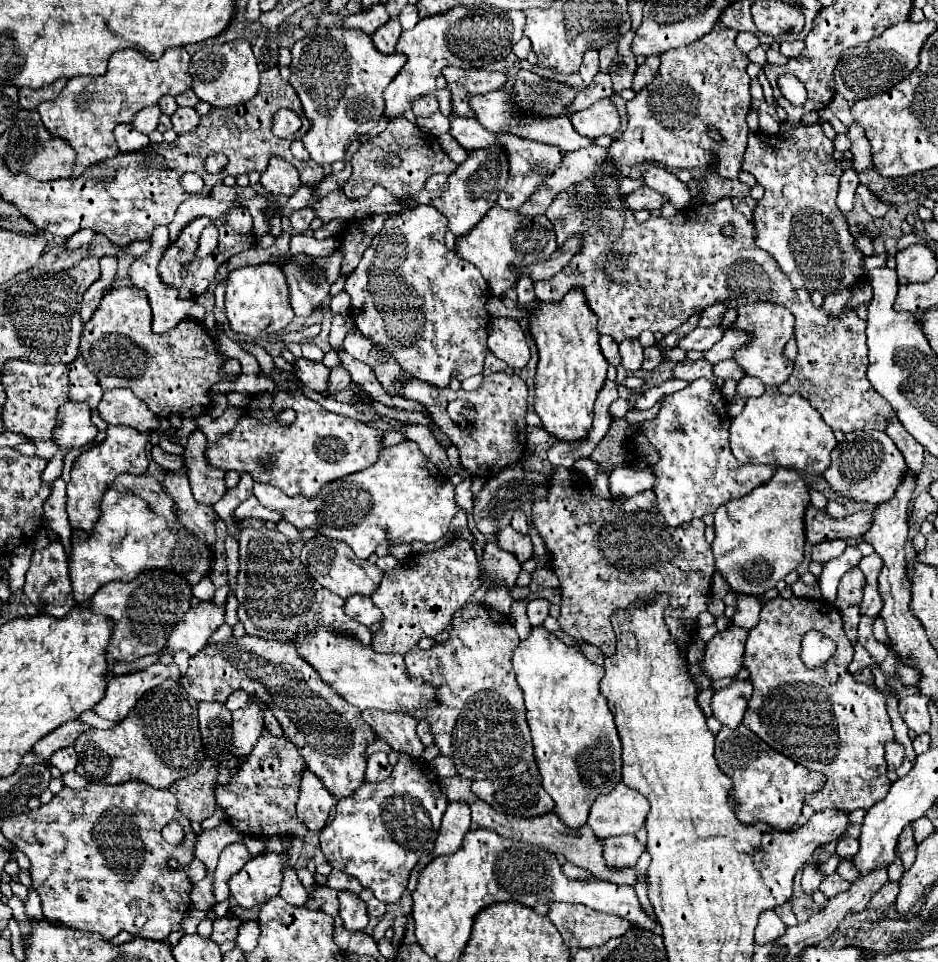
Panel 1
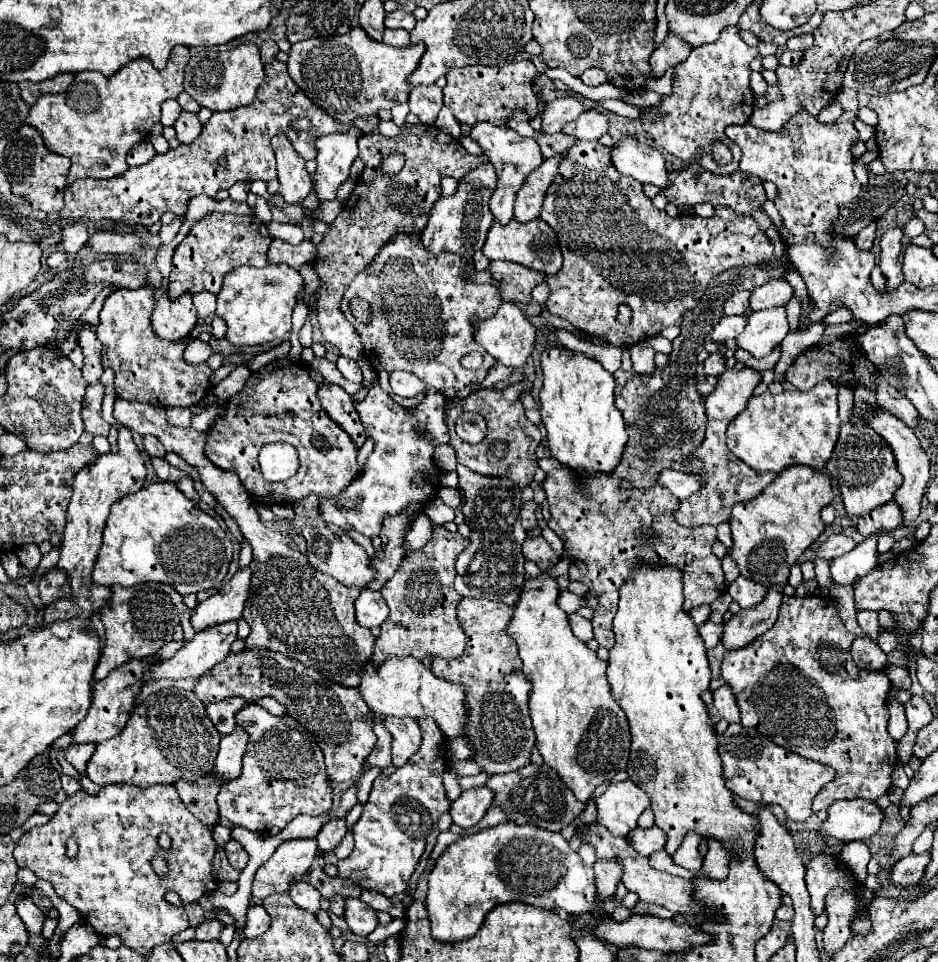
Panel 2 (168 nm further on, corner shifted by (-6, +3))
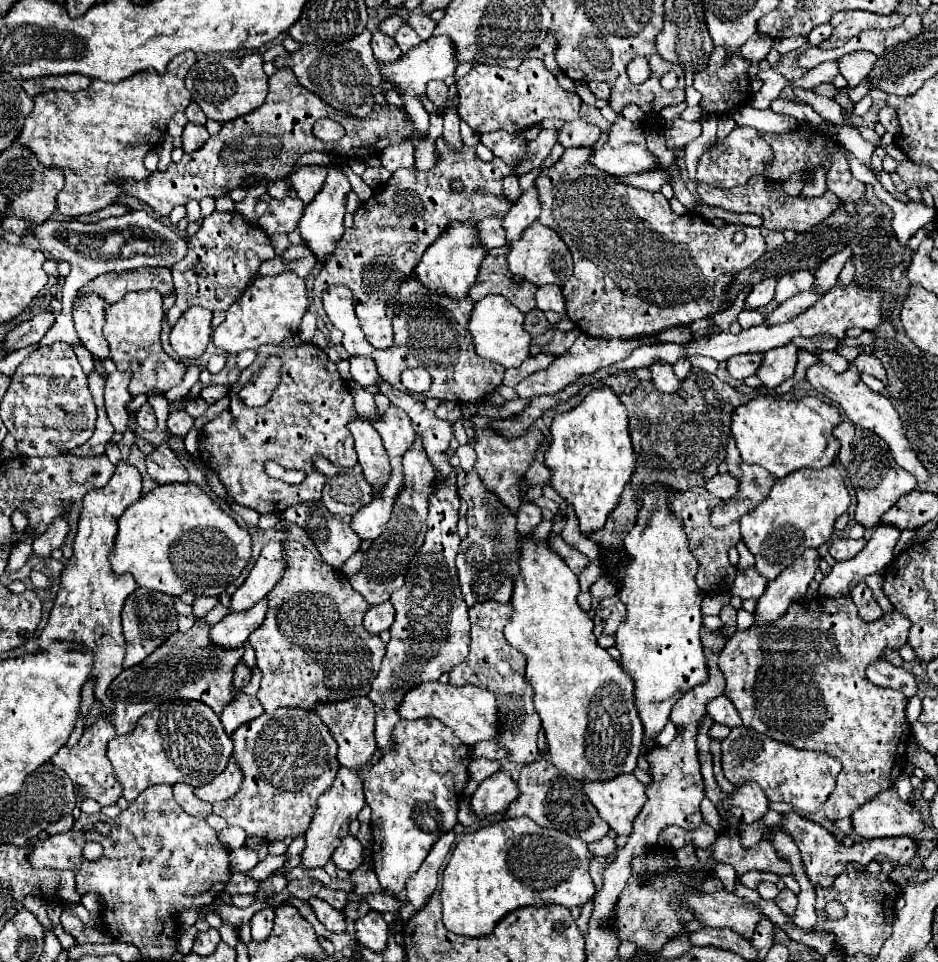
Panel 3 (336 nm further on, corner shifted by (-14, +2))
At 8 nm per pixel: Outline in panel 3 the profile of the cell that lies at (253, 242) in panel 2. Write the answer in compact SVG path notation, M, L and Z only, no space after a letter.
M212 212L200 226L200 230L188 240L188 254L176 266L172 266L172 278L176 286L176 302L168 310L170 324L192 306L204 306L206 310L226 310L244 286L258 274L264 260L274 258L274 246L270 236L258 226L248 222L240 212Z

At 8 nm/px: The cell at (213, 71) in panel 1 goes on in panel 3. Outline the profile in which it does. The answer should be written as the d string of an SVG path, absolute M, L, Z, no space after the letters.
M258 52L242 58L228 58L222 54L202 54L188 72L186 86L192 92L192 100L200 104L200 108L208 118L228 122L264 104L264 98L268 94L268 76L262 68L262 56Z

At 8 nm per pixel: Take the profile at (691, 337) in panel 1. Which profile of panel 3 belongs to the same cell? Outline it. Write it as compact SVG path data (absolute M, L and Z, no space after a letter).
M756 310L752 312L740 312L738 314L738 322L740 322L740 326L742 326L742 330L748 330L748 328L752 328L752 326L758 326L758 324L762 324L764 322L764 316L762 314L758 314Z

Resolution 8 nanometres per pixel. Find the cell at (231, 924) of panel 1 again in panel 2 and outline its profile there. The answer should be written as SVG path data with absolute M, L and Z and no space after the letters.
M212 919L212 921L204 921L202 925L198 925L196 929L196 941L212 941L212 939L218 939L220 933L224 929L224 923L218 921L218 919Z

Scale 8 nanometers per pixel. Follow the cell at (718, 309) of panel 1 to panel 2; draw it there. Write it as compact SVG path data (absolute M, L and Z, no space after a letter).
M740 291L732 295L724 303L724 315L744 315L748 309L748 299L750 299L750 291Z

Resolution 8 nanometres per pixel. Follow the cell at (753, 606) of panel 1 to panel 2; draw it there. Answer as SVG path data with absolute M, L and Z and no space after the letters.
M738 577L728 585L728 593L734 601L738 601L742 609L748 609L758 605L764 599L766 589L762 585L756 585L754 581L748 581L746 577Z

